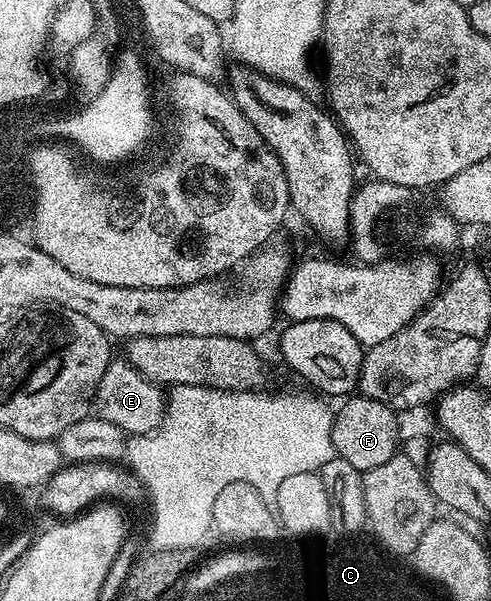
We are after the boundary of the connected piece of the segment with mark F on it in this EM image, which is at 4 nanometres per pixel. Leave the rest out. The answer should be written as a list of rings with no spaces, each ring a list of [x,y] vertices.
[[[359,393],[345,398],[341,403],[344,404],[335,408],[332,417],[332,440],[337,456],[342,461],[350,461],[354,469],[363,473],[383,465],[384,462],[390,461],[390,457],[397,455],[401,419],[397,412],[382,405],[382,401],[374,401]]]

